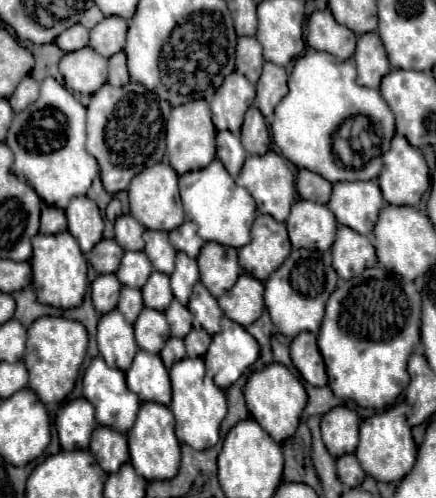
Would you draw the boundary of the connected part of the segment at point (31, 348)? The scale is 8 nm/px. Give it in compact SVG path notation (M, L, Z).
M40 317L28 329L28 349L24 355L26 369L30 373L30 389L44 401L44 405L60 403L72 389L78 379L84 355L88 347L86 327L78 321L64 317Z

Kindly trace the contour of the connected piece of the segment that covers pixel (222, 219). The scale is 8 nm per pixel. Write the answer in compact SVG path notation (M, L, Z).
M220 159L200 171L192 171L180 177L180 197L186 219L198 225L198 233L204 241L214 241L224 247L244 247L250 241L250 227L256 219L256 203L246 189L240 189Z

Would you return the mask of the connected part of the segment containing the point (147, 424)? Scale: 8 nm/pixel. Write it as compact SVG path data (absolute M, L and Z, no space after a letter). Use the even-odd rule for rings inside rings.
M142 403L136 425L128 431L130 463L146 481L166 481L178 473L180 467L180 441L174 435L174 417L166 405Z

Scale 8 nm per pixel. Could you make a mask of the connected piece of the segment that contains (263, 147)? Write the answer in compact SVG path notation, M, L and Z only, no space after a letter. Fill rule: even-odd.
M252 107L242 125L242 145L250 155L264 155L270 149L270 131L262 113Z

